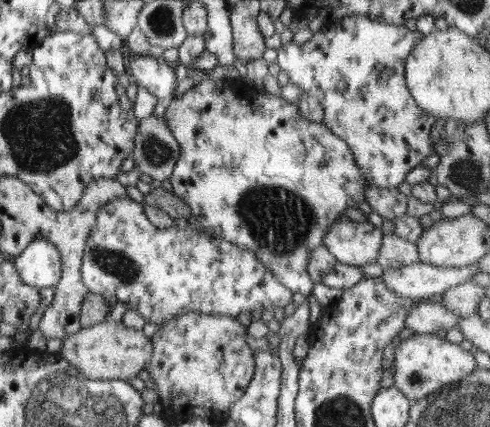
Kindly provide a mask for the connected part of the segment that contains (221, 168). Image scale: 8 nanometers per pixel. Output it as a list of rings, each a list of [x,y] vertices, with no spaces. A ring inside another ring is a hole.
[[[209,79],[202,80],[182,96],[169,100],[163,117],[166,119],[167,127],[172,131],[176,142],[180,145],[180,157],[174,165],[173,174],[169,181],[173,186],[175,195],[183,198],[184,202],[190,207],[192,219],[198,220],[204,231],[213,237],[227,240],[242,248],[254,251],[262,264],[266,266],[266,269],[274,274],[280,284],[292,290],[292,293],[310,294],[315,284],[306,268],[311,252],[323,244],[324,237],[332,223],[345,216],[344,210],[346,208],[358,208],[357,204],[365,200],[365,192],[367,187],[370,187],[356,164],[355,156],[348,143],[339,136],[332,134],[324,122],[317,123],[306,120],[300,114],[296,103],[288,102],[275,95],[266,96],[264,93],[255,91],[250,84],[241,80],[223,79],[216,82]]]

